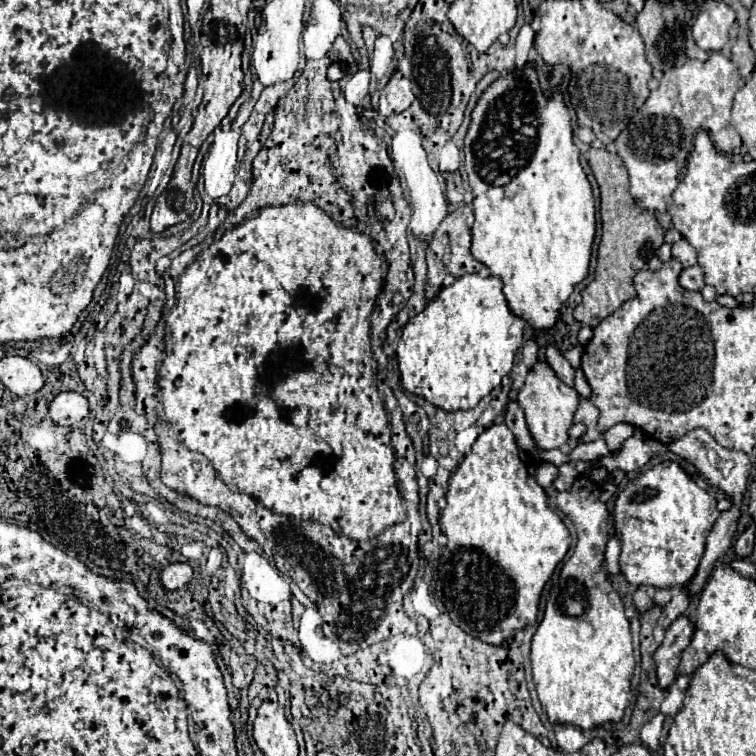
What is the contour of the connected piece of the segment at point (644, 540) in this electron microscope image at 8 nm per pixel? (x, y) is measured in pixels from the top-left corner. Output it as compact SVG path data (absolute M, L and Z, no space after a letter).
M660 462L638 474L614 504L614 528L622 536L622 574L634 586L686 586L700 566L708 532L718 518L716 498L700 488L678 462Z

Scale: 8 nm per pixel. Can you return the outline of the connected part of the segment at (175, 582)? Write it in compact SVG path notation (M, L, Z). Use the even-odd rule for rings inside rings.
M168 564L162 574L160 574L160 582L166 590L178 590L182 586L186 586L192 580L192 568L190 564Z

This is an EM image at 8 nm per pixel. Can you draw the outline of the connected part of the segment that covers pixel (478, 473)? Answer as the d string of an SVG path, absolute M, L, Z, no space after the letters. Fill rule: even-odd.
M504 422L492 424L476 438L470 454L466 454L452 474L446 492L448 504L440 512L440 528L448 538L448 550L442 552L438 564L442 602L450 618L464 632L488 644L504 644L516 630L536 622L542 588L571 544L570 532L548 506L544 488L536 482L535 476L528 476L528 466L532 464L520 458L520 448L508 426Z

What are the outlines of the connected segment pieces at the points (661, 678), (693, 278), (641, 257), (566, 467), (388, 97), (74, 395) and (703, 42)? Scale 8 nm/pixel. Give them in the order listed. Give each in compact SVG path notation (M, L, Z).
M680 616L678 620L674 620L670 624L670 628L666 630L664 642L654 652L658 684L662 690L666 690L674 682L680 654L690 644L692 634L694 634L694 624L686 616Z
M696 264L696 266L690 266L690 268L684 268L682 274L680 274L680 286L690 290L690 292L698 292L704 288L704 272L702 268Z
M602 148L588 150L588 164L598 180L600 189L599 214L602 216L602 234L598 248L598 266L594 282L582 292L582 304L574 308L574 318L590 328L596 328L606 316L618 310L624 302L636 296L634 276L646 266L646 262L664 244L664 228L654 214L646 214L644 208L634 204L628 192L628 170L616 152Z
M562 464L562 466L558 466L558 476L554 480L554 488L558 492L568 490L568 488L572 488L572 484L574 484L576 478L578 478L578 472L570 464Z
M394 76L382 90L380 90L380 104L378 112L382 116L394 116L404 112L412 102L414 102L414 92L412 92L412 82L408 78L398 78Z
M60 392L50 404L50 418L60 426L74 426L88 416L88 400L78 392Z
M718 2L718 4L706 6L698 14L692 26L696 44L706 52L722 50L724 44L728 42L728 30L734 24L734 20L736 20L736 12L728 4Z

